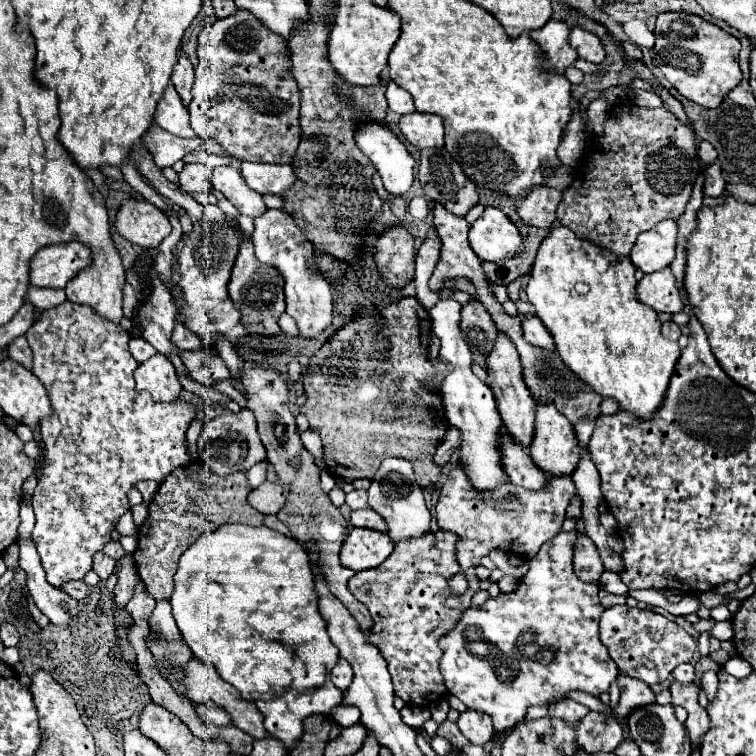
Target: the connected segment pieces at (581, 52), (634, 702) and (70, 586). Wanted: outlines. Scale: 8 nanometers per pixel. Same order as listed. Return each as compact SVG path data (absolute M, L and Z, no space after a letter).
M572 27L570 35L568 35L568 41L570 41L570 47L578 53L578 57L582 57L586 61L602 63L604 57L606 57L600 39L594 33L588 33L582 27Z
M620 673L618 675L618 685L622 689L622 695L620 695L618 705L614 707L614 713L620 719L626 719L632 709L638 709L638 707L644 707L644 705L652 705L656 701L652 689L642 681L636 681L636 679L626 677L626 675Z
M68 581L68 583L64 585L64 591L66 591L70 597L74 597L76 601L82 601L82 599L86 599L86 597L92 593L92 587L88 587L84 581Z

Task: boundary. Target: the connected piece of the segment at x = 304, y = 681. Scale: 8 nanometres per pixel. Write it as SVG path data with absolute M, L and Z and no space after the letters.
M222 525L220 529L216 529L212 533L204 533L192 547L188 547L188 551L182 553L180 563L178 563L178 571L174 575L174 591L172 591L170 601L172 601L172 615L176 619L176 625L182 633L182 637L184 637L184 641L192 649L192 653L198 655L206 665L212 665L212 669L216 669L216 673L220 673L220 677L224 681L234 685L246 701L252 701L262 711L266 731L272 737L276 737L278 741L282 741L286 751L292 749L292 745L296 745L296 741L302 737L304 717L314 715L314 713L326 715L326 713L332 711L332 707L342 703L344 695L332 685L332 681L328 681L328 673L332 671L332 667L338 661L338 649L336 649L336 645L332 645L328 631L326 631L326 621L324 621L324 617L320 617L320 611L318 611L318 597L316 597L316 589L314 589L314 573L310 569L308 553L294 539L290 539L290 537L278 533L278 531L272 531L264 525L260 525L260 527Z

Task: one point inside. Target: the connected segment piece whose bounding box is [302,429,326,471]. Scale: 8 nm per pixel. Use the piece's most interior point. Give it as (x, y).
(310, 438)

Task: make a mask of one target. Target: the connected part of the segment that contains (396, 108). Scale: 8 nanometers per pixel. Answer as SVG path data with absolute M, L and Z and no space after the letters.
M388 81L386 99L388 99L388 107L398 115L406 115L406 113L414 113L416 111L412 95L408 95L406 89L400 89L394 81Z

